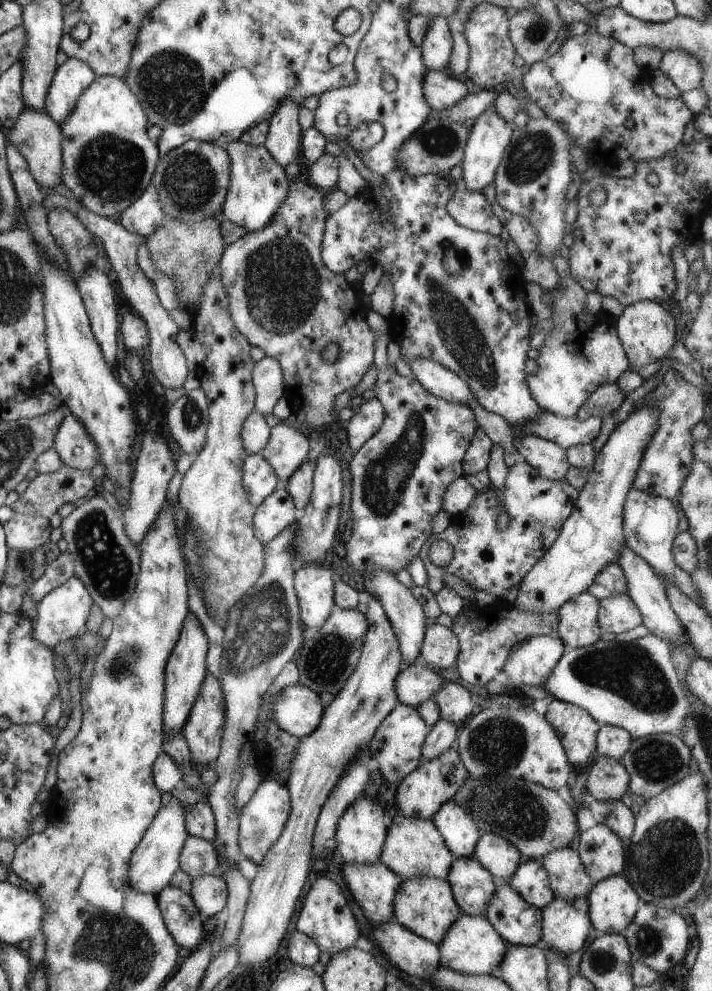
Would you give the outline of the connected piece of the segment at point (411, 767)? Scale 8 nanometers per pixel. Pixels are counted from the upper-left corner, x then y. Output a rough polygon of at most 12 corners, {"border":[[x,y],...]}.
{"border":[[398,703],[369,749],[386,780],[399,784],[422,763],[432,727]]}

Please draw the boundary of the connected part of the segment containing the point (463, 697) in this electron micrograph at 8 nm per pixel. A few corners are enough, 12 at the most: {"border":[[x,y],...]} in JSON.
{"border":[[448,681],[433,699],[441,718],[466,722],[478,701],[464,686]]}

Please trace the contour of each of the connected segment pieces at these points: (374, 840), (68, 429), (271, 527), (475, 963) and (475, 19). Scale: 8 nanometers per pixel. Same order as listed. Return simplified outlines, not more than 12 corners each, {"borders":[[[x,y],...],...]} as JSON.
{"borders":[[[356,798],[340,818],[335,854],[342,863],[380,862],[384,810]],[[71,413],[54,443],[63,465],[85,470],[98,461],[96,442]],[[284,486],[254,514],[255,538],[271,542],[294,522],[294,502]],[[461,914],[437,945],[441,967],[494,975],[508,944]],[[474,6],[464,22],[474,89],[520,84],[506,9]]]}

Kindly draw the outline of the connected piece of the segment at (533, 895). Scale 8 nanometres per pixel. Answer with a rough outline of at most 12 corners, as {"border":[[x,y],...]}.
{"border":[[523,859],[508,883],[540,910],[554,899],[538,859]]}

